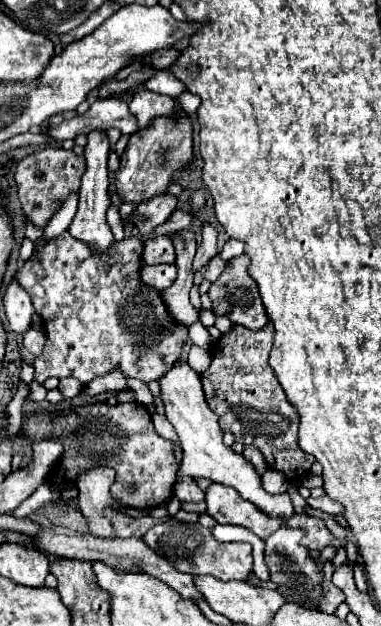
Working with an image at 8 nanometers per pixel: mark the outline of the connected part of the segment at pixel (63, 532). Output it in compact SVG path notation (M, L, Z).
M39 519L39 523L42 524L41 533L33 539L33 543L41 549L41 551L47 551L47 553L55 553L55 555L61 555L61 557L67 557L67 559L79 559L79 561L103 561L105 565L109 567L117 567L121 565L123 569L129 569L133 567L133 563L141 565L141 569L145 573L149 573L151 577L157 577L161 579L163 583L167 583L169 587L173 587L175 591L181 593L183 599L191 599L191 601L201 601L203 597L197 593L197 585L193 585L193 575L189 573L181 573L177 571L169 561L165 561L163 557L159 557L157 553L153 553L153 549L149 549L141 539L99 539L95 535L89 535L89 533L79 533L79 531L73 531L73 529L65 529L65 527L50 527L46 525L46 519Z

